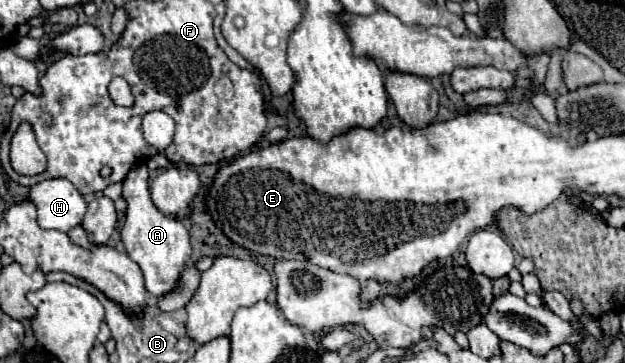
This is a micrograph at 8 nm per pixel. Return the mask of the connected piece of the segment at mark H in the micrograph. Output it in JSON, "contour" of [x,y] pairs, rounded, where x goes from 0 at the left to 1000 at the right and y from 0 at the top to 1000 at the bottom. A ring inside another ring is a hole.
{"contour":[[[80,493],[48,515],[45,548],[61,576],[61,620],[67,631],[109,636],[128,620],[138,587],[134,543],[109,493]]]}

